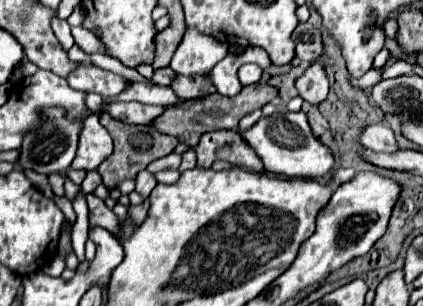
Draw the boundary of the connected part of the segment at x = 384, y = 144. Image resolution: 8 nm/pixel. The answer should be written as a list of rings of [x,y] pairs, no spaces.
[[[384,124],[366,126],[366,130],[360,136],[360,142],[366,148],[374,150],[374,152],[398,152],[398,146],[396,146],[396,138],[394,138],[392,128],[384,126]]]

